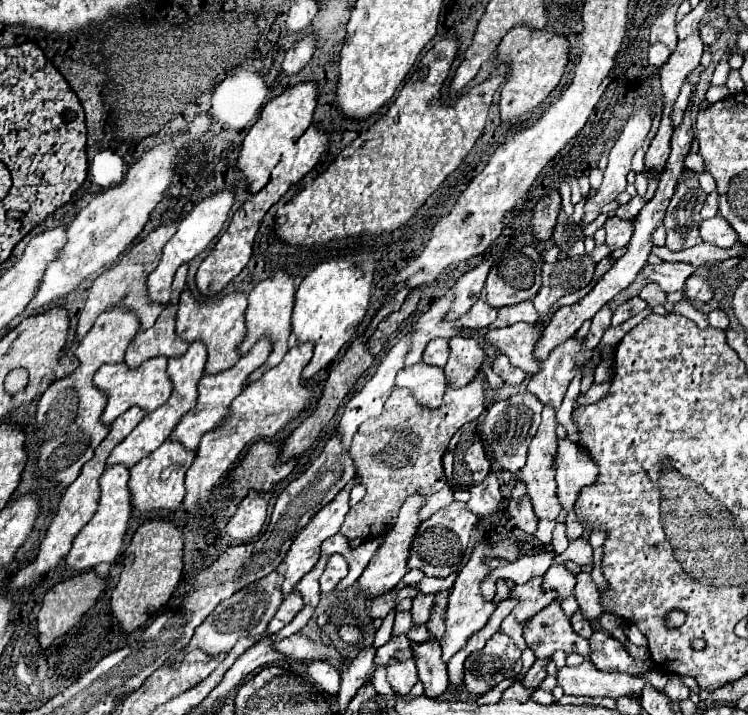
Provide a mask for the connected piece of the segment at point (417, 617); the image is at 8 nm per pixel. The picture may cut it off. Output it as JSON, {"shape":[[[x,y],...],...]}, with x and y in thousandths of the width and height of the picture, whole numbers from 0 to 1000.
{"shape":[[[560,832],[557,838],[552,838],[549,866],[552,866],[552,871],[555,871],[557,877],[571,871],[574,857],[576,857],[576,849],[579,849],[579,832]]]}

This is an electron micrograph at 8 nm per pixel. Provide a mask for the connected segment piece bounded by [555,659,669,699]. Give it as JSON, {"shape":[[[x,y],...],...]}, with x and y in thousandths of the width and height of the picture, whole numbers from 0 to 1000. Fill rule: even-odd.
{"shape":[[[787,922],[771,933],[750,933],[745,938],[745,958],[755,972],[785,972],[785,975],[833,975],[854,972],[868,955],[876,964],[886,964],[894,944],[884,944],[881,936],[865,938],[860,947],[841,947],[830,941],[801,938]]]}

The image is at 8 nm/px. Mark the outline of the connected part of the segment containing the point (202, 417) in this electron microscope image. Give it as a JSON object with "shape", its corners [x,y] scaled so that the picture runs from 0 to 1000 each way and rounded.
{"shape":[[[349,474],[349,477],[344,477],[341,485],[338,485],[328,499],[322,499],[309,516],[295,519],[295,522],[290,522],[290,524],[271,524],[269,533],[266,533],[263,566],[239,586],[239,592],[231,597],[231,603],[229,603],[229,608],[226,608],[226,617],[237,617],[237,620],[242,620],[247,628],[261,631],[263,622],[266,622],[269,608],[277,606],[277,603],[282,603],[282,600],[287,600],[287,597],[295,592],[295,586],[306,578],[306,575],[303,575],[303,572],[306,572],[306,564],[325,547],[328,533],[330,533],[330,524],[333,524],[338,516],[344,516],[349,508],[354,508],[360,491],[362,491],[360,480],[354,480],[354,474]]]}

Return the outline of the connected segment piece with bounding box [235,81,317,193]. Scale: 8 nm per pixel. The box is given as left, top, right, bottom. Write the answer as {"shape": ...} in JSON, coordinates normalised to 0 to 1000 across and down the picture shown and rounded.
{"shape":[[[410,113],[410,116],[400,116],[400,119],[389,122],[386,127],[362,138],[352,150],[344,172],[333,180],[330,192],[325,194],[325,203],[322,203],[322,211],[317,220],[317,231],[314,231],[314,236],[320,242],[325,242],[333,270],[344,270],[357,259],[362,236],[373,228],[376,217],[410,183],[410,178],[416,175],[416,166],[418,166],[421,144],[424,144],[424,119],[418,113]]]}

